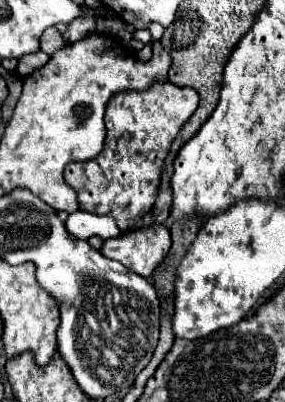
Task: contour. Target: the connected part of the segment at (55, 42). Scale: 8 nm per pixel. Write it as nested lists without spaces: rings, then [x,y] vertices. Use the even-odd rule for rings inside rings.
[[[48,27],[40,37],[40,49],[46,55],[54,55],[58,49],[64,47],[64,39],[56,27]]]

